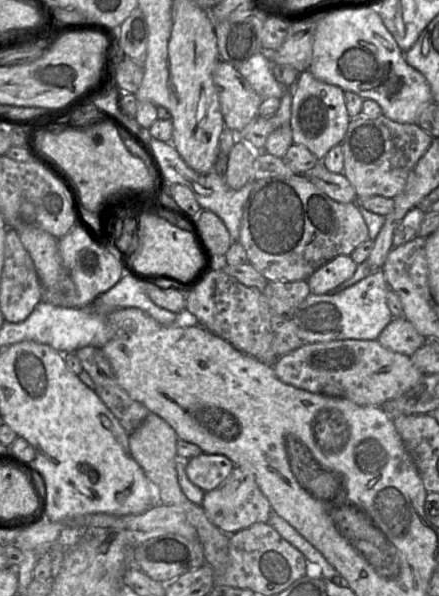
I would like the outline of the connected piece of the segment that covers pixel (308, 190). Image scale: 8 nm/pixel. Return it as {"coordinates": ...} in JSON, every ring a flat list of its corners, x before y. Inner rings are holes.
{"coordinates":[[296,174,254,181,254,187,243,208,239,233,239,243,244,247,249,263,269,282,307,281,325,263,340,255,350,255,368,239,368,227,356,202,334,201,305,175]]}

